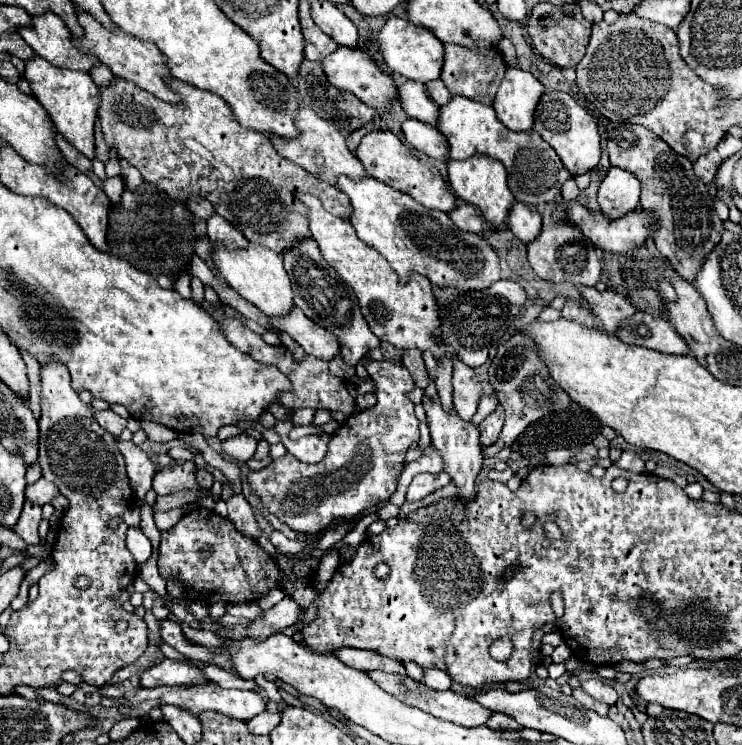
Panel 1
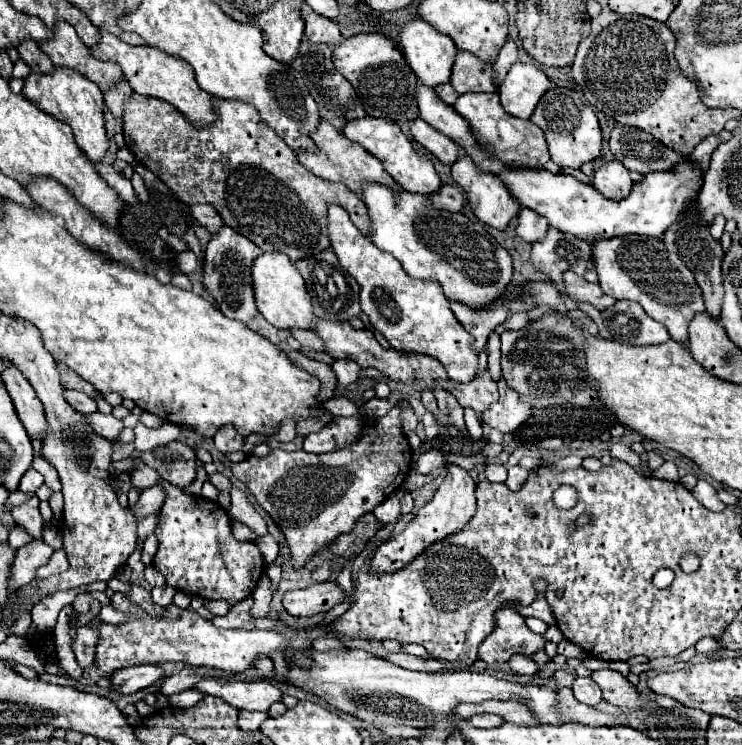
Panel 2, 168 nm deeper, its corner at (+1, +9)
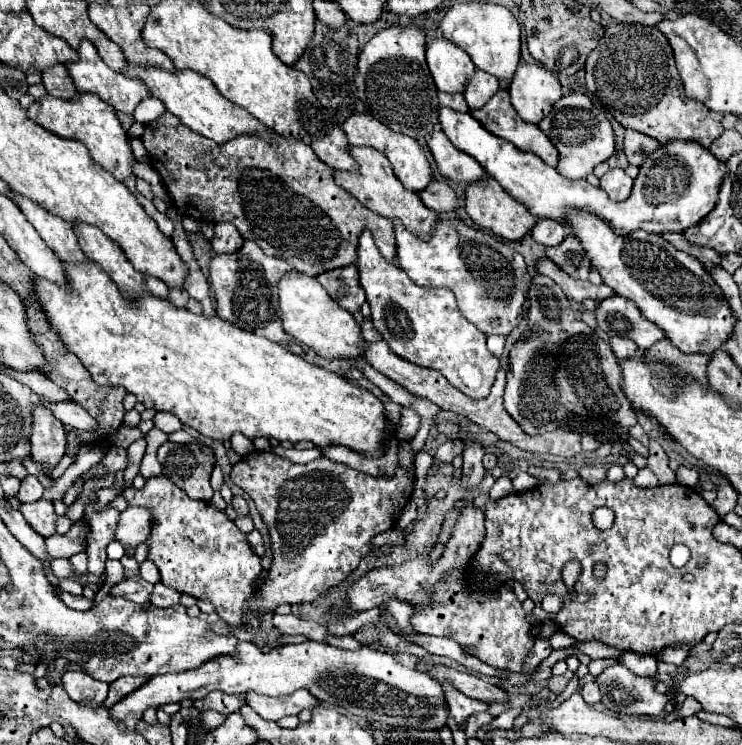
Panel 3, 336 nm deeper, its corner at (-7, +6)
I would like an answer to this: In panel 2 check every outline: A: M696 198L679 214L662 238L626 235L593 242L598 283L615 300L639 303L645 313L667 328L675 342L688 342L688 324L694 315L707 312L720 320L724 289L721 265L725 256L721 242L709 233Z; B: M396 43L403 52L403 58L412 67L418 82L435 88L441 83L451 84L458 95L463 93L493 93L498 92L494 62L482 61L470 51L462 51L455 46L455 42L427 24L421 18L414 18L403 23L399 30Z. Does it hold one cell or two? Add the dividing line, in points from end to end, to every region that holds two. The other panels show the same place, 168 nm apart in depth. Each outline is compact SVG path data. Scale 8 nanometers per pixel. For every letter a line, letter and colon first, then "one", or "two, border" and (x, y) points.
A: two, border (662, 238), (663, 244), (676, 254), (693, 276), (701, 291), (703, 306), (706, 311)
B: two, border (458, 49), (455, 52), (450, 68), (449, 81)

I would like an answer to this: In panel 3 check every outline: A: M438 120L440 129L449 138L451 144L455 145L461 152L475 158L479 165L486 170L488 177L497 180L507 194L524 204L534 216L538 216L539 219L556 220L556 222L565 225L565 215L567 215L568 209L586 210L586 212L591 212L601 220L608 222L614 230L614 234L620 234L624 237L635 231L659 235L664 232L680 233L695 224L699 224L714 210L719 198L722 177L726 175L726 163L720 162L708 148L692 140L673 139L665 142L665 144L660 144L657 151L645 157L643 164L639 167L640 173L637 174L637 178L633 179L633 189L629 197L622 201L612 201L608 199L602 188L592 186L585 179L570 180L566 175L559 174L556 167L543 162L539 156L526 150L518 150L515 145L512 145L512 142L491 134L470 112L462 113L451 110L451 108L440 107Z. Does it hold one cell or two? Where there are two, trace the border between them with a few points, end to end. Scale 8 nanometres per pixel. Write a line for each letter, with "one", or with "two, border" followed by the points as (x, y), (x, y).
A: one

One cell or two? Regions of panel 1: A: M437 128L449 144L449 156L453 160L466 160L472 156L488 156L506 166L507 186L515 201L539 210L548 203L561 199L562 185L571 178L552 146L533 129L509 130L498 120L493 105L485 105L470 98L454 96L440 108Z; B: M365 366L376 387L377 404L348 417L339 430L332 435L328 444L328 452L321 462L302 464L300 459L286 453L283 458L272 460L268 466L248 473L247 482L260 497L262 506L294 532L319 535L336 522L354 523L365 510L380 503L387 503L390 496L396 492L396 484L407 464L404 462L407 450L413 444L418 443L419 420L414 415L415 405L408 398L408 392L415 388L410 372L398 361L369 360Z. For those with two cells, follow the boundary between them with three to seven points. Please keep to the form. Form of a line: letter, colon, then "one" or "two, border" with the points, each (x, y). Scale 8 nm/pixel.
A: one
B: one

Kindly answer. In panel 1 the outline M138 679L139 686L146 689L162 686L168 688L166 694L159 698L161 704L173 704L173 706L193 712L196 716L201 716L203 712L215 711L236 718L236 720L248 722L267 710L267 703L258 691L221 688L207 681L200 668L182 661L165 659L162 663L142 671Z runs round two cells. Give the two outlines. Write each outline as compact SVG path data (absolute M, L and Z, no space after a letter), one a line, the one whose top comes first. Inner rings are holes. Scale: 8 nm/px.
M165 659L162 663L145 669L138 679L139 686L146 689L200 685L207 682L202 670L197 666L171 659Z
M210 681L200 685L168 688L166 694L162 698L159 698L159 702L161 704L173 704L173 706L184 708L186 711L193 712L196 716L201 716L203 712L215 711L230 716L231 718L236 718L236 720L242 720L243 722L248 722L248 720L252 720L252 718L259 716L259 714L267 710L267 703L258 691L227 690Z

